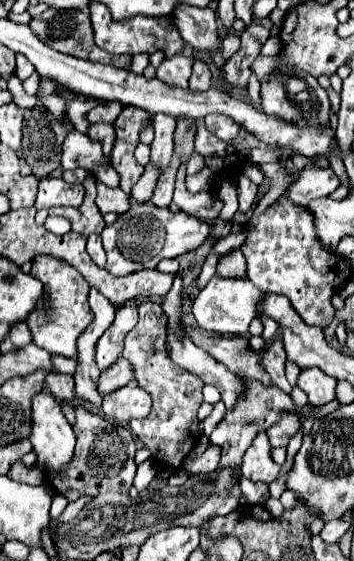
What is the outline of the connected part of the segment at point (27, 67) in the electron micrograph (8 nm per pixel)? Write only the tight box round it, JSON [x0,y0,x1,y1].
[16,55,34,81]

